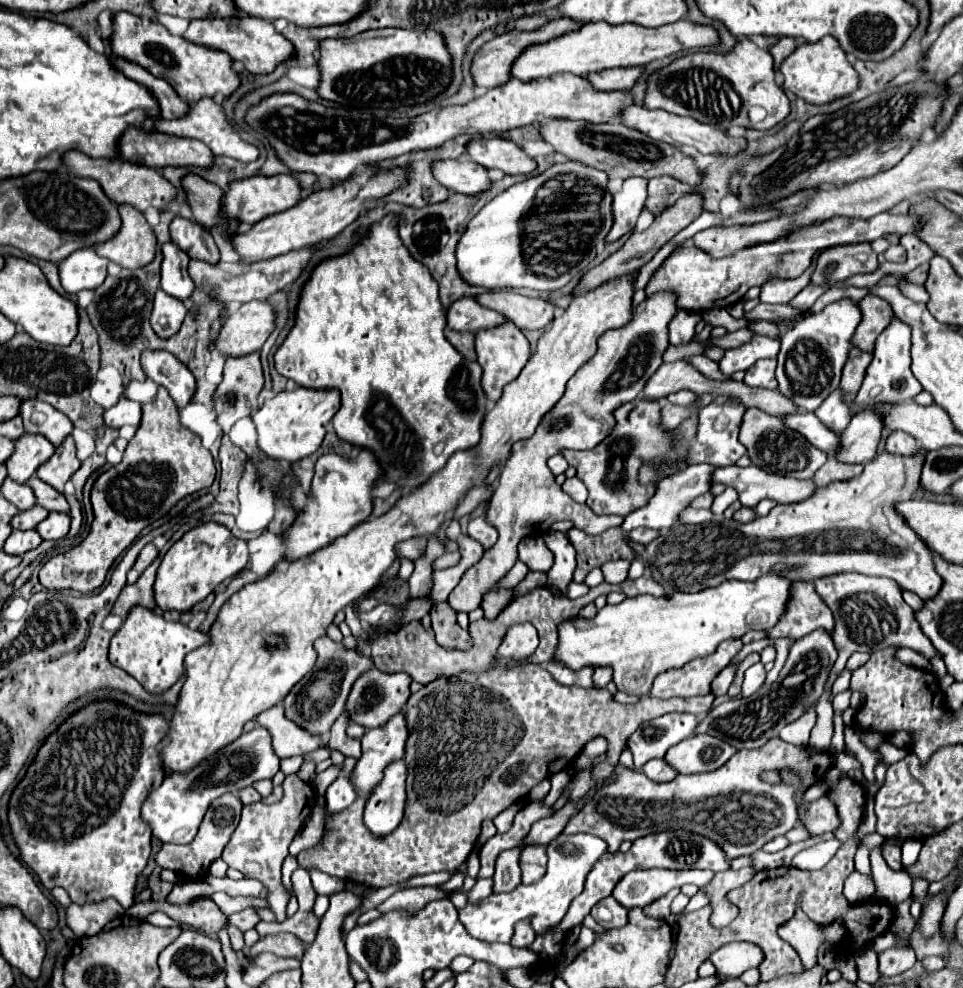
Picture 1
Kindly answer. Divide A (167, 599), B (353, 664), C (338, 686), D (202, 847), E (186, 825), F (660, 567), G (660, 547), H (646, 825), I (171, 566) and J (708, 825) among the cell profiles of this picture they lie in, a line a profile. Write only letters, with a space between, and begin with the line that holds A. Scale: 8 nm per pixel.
A I
B C
D
E
F G
H J

